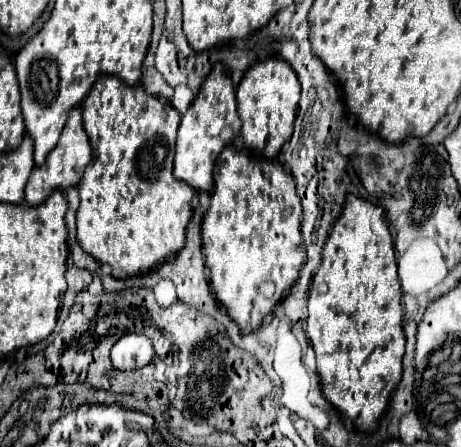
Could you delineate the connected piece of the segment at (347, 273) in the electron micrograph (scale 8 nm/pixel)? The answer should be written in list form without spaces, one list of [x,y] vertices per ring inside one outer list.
[[[347,195],[343,213],[327,237],[321,265],[311,281],[305,333],[311,339],[317,355],[317,373],[321,377],[325,399],[361,429],[373,429],[389,401],[389,395],[401,379],[401,359],[405,353],[401,297],[393,237],[383,207],[361,197]]]

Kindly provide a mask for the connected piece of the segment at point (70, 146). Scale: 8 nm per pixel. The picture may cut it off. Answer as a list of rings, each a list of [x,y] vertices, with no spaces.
[[[73,107],[55,149],[47,155],[47,159],[41,167],[35,167],[35,171],[31,171],[31,179],[27,181],[27,191],[25,191],[27,205],[39,205],[39,203],[43,203],[43,199],[47,199],[47,195],[51,195],[51,191],[65,189],[69,185],[77,185],[79,179],[83,177],[83,171],[89,161],[91,161],[91,145],[89,145],[89,137],[85,133],[85,129],[83,129],[81,107]]]

